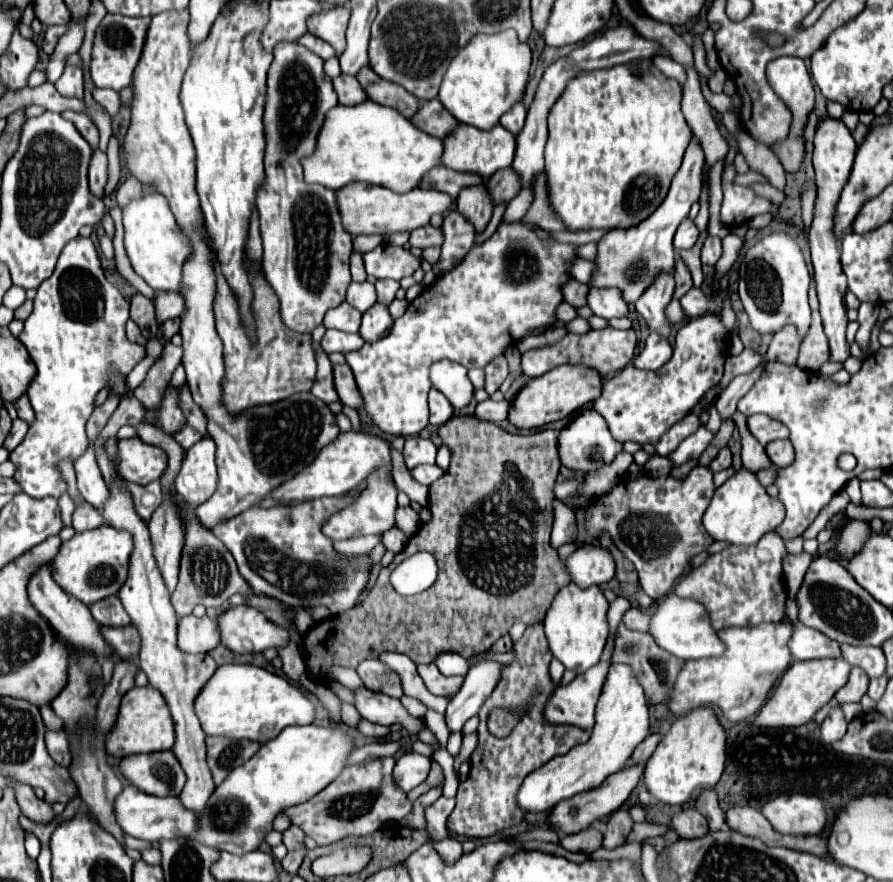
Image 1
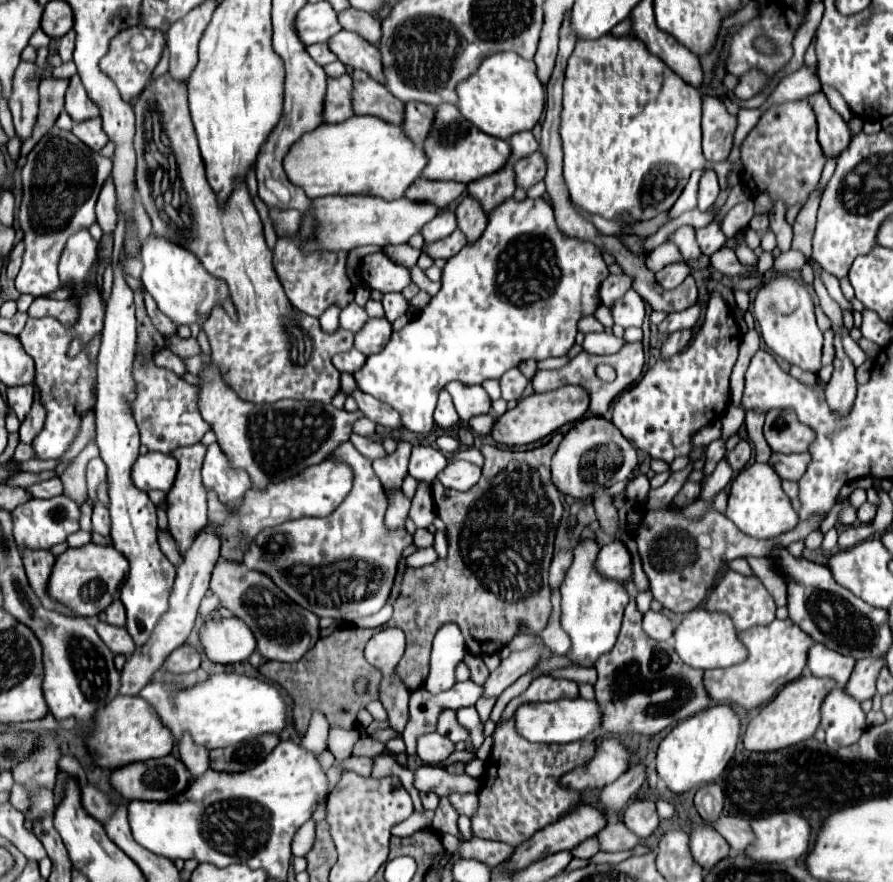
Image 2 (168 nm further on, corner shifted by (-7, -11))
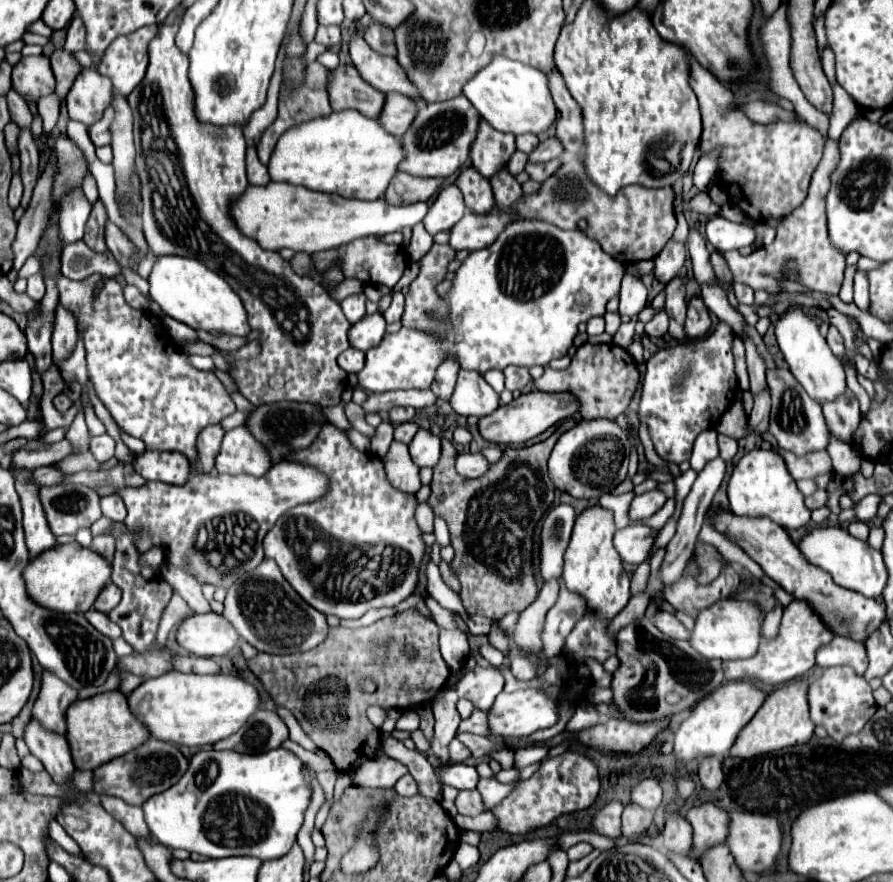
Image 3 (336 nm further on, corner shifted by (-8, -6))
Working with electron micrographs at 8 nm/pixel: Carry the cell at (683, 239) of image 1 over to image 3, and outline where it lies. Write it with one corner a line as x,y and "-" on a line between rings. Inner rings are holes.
720,215
712,217
706,225
706,239
720,253
752,245
754,237
756,237
756,233
752,227
742,225
742,223
732,223

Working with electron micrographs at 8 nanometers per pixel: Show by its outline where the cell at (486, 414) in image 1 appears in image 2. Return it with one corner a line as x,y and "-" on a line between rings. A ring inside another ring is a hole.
489,412
489,414
485,414
485,416
471,418
471,420
469,420
469,426
471,426
471,430
473,430
473,432
477,432
477,434
485,436
485,434
489,434
489,430
491,430
491,422
493,422
495,418
497,418
497,414

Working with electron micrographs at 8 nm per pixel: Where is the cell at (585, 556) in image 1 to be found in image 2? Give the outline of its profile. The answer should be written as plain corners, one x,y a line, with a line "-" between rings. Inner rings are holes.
613,540
613,542
605,544
597,558
597,570
603,576
613,578
617,582
629,580
633,570
631,570
631,554
629,554
627,546
621,540

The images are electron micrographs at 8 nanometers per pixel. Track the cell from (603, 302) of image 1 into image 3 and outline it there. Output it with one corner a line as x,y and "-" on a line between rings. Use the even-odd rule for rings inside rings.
624,265
624,279
622,279
620,287
620,309
618,309
618,313
634,317
646,307
648,291
646,291
644,283
628,271
628,267
630,265

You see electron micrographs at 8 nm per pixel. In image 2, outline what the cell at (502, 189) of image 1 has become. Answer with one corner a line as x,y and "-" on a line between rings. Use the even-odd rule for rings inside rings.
533,152
531,156
527,156
523,160
517,160
515,162
515,180
517,180
517,184
527,190
535,182
543,180
545,170
547,170
545,166
547,164
543,164
543,152

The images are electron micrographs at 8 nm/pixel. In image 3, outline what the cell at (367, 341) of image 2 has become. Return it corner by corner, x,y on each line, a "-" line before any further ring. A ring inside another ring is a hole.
376,311
372,315
364,315
364,319
360,319
350,327
350,345
360,351
368,351
380,345
384,333
386,333
386,319
382,317
382,313

